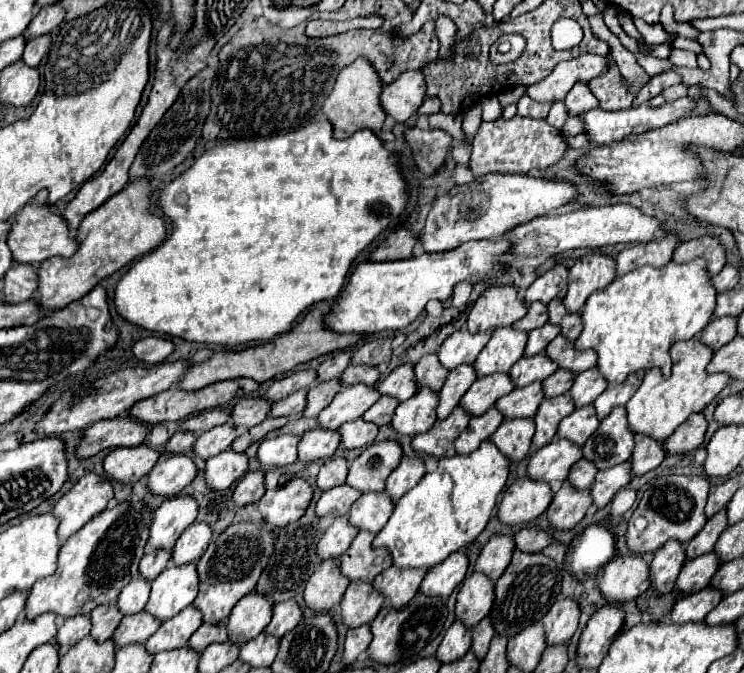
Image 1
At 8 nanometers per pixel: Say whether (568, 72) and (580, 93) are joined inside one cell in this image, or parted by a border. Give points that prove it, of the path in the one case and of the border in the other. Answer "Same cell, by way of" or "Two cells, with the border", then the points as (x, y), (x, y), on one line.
Two cells, with the border (563, 101), (565, 100), (567, 93), (571, 90), (571, 87), (573, 87), (573, 85), (575, 85), (576, 82), (585, 82), (589, 84)

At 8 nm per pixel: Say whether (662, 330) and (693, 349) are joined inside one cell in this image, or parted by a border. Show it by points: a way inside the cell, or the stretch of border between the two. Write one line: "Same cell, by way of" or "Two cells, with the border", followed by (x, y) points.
Two cells, with the border (669, 355), (670, 348), (676, 342), (686, 341), (692, 338), (699, 337)

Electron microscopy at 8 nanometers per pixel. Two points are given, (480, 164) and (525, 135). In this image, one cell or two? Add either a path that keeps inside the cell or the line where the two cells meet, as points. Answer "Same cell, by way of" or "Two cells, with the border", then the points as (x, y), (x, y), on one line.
Same cell, by way of (504, 146)

